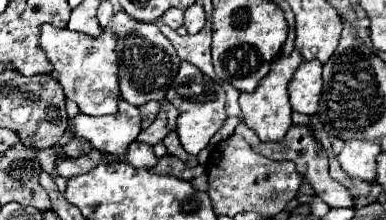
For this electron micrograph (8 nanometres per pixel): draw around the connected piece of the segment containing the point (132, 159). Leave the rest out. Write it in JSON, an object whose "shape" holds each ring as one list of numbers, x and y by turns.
{"shape":[[133,142,131,150,127,150,127,154,123,154,123,158,119,158,121,162,127,162,131,166,145,166,145,168,153,168,157,166,157,156,153,154,153,148,141,142]]}

